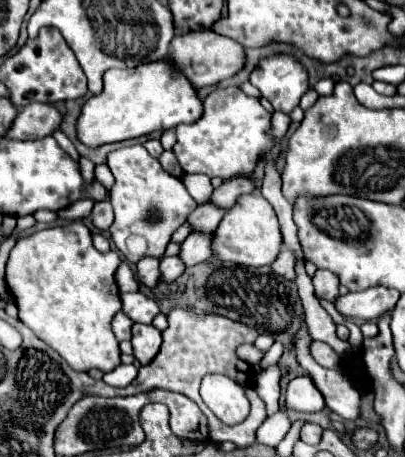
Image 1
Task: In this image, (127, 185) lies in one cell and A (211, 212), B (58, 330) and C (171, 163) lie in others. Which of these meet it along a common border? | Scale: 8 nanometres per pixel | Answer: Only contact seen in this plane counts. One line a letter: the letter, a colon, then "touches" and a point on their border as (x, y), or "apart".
A: touches (190, 212)
B: touches (119, 254)
C: touches (166, 170)

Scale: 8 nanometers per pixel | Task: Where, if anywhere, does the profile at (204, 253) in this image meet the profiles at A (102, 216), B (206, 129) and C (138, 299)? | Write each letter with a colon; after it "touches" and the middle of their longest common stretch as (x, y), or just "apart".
A: apart
B: apart
C: apart

